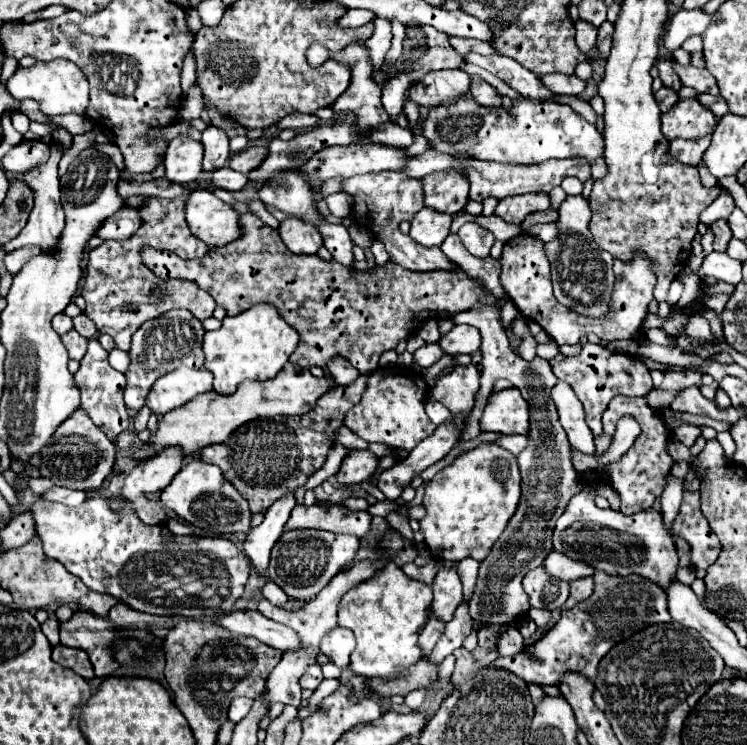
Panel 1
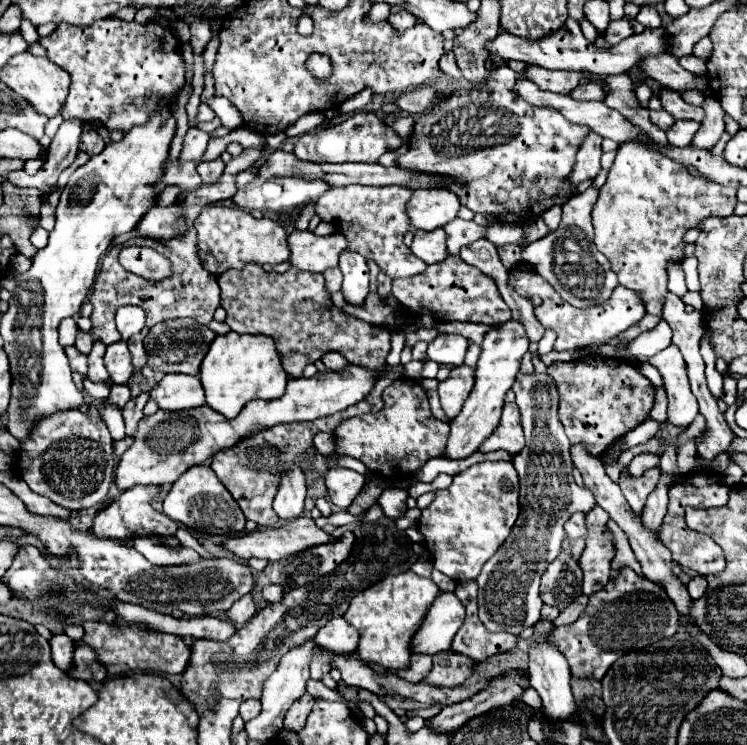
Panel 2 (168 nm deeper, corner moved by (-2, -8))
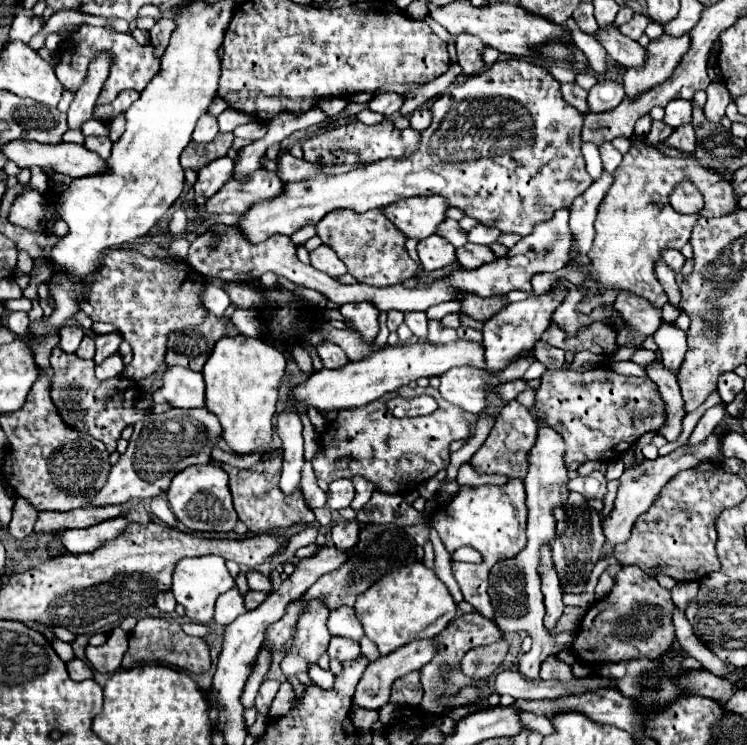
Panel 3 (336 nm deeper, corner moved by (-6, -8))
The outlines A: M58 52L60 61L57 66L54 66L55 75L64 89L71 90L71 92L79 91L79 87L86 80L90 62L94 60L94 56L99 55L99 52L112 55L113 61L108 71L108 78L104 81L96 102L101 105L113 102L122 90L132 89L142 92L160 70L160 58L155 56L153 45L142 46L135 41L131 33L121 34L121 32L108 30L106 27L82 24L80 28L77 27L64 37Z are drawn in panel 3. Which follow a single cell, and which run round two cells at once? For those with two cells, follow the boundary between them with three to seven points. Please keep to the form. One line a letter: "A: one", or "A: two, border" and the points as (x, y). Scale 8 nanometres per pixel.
A: one

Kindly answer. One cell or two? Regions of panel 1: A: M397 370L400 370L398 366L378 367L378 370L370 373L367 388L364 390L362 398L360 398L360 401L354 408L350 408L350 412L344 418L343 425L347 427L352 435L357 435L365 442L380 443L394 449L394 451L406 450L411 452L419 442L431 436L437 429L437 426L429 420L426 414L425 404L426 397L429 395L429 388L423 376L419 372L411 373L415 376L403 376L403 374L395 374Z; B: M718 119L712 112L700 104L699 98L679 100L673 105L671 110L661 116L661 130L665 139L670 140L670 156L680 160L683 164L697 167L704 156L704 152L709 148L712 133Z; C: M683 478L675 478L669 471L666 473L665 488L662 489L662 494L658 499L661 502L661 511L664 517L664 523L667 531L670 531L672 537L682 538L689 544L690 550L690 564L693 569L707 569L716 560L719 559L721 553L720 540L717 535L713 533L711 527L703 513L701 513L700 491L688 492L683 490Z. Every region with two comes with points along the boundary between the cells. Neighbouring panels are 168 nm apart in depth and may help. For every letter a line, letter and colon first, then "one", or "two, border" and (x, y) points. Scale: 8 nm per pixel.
A: one
B: two, border (711, 134), (691, 139), (677, 137), (670, 141)
C: two, border (684, 491), (681, 494), (677, 513), (669, 525), (670, 530)

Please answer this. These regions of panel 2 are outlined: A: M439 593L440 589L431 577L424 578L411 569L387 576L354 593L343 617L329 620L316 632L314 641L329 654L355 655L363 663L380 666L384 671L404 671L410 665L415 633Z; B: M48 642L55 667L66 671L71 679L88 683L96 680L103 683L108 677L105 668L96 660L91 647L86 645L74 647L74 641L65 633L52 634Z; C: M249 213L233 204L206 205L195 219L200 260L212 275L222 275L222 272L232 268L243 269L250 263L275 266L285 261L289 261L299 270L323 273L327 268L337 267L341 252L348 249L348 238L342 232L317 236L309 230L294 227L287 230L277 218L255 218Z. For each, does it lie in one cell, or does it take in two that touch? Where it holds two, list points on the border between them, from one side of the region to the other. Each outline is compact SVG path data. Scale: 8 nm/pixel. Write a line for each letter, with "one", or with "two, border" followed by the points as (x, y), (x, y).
A: two, border (341, 617), (356, 629), (359, 636), (354, 654)
B: two, border (74, 647), (73, 662), (66, 671)
C: two, border (289, 230), (286, 238), (289, 260)

